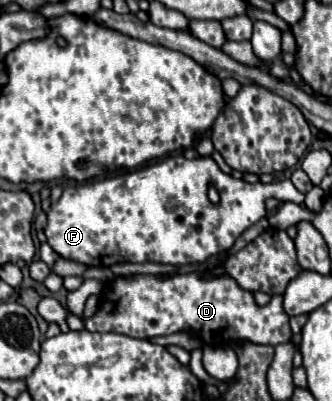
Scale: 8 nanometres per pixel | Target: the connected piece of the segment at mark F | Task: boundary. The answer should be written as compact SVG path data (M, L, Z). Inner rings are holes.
M168 157L160 163L146 165L140 171L108 179L96 179L86 185L64 189L62 197L52 205L48 213L48 225L44 233L48 245L60 257L84 263L88 267L92 265L112 267L116 263L146 263L146 261L188 265L230 249L242 231L246 231L266 215L264 201L268 197L276 197L280 201L292 201L298 205L304 203L304 193L300 193L288 179L276 183L260 183L260 181L248 183L244 179L234 179L232 175L222 173L212 157L198 157L198 159ZM208 185L214 185L220 193L218 207L214 207L208 199Z

